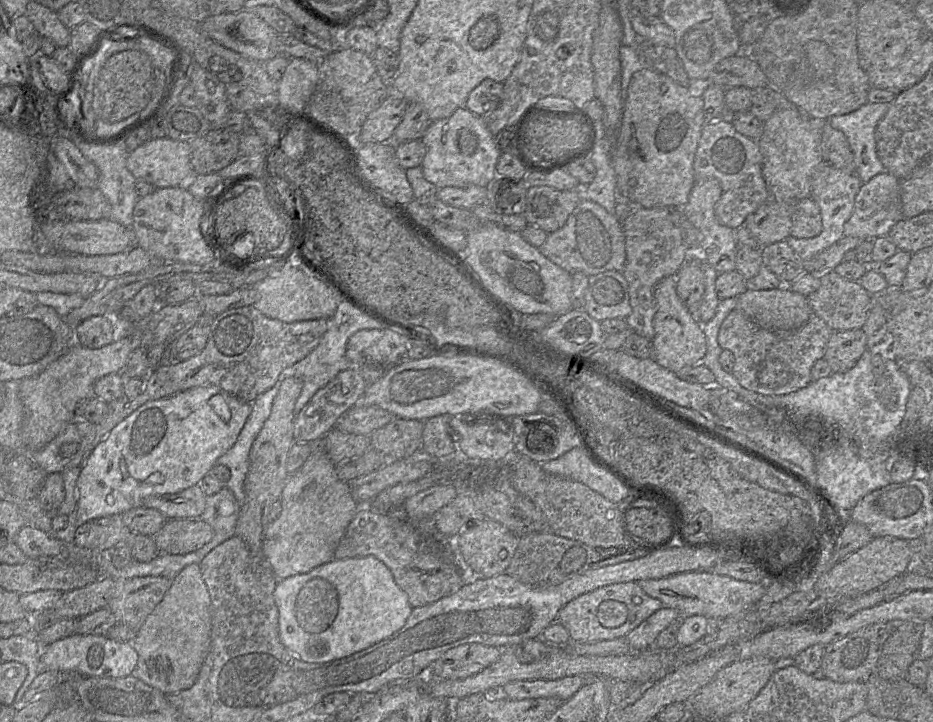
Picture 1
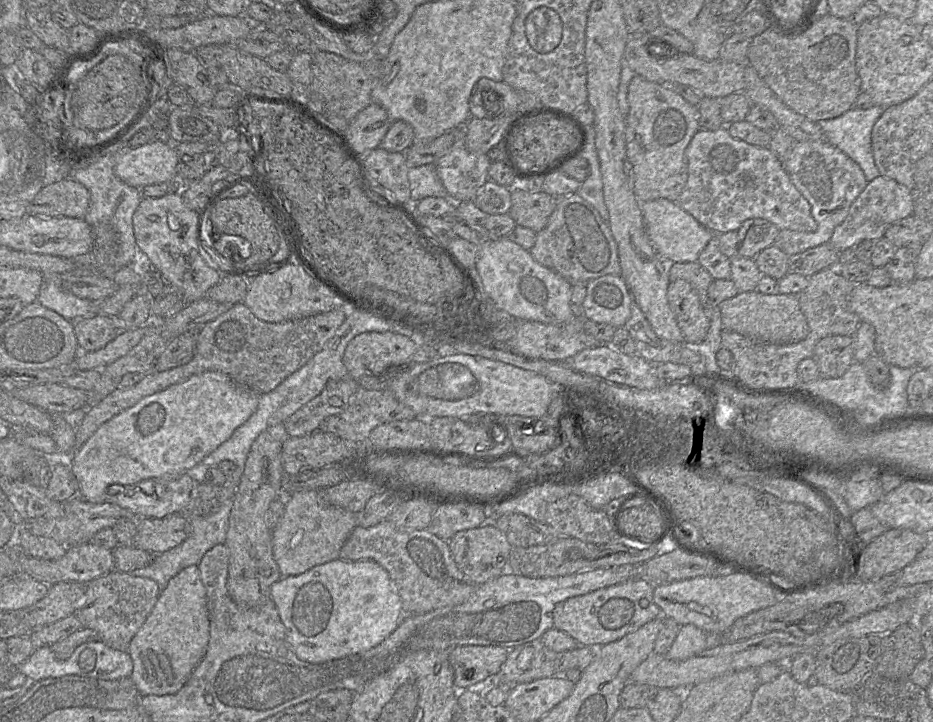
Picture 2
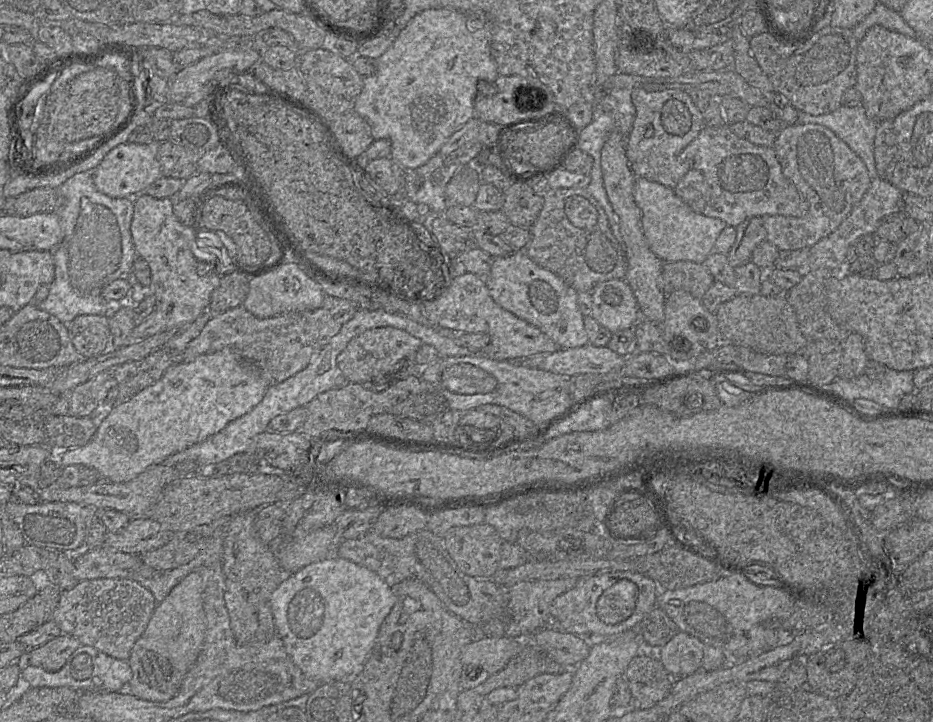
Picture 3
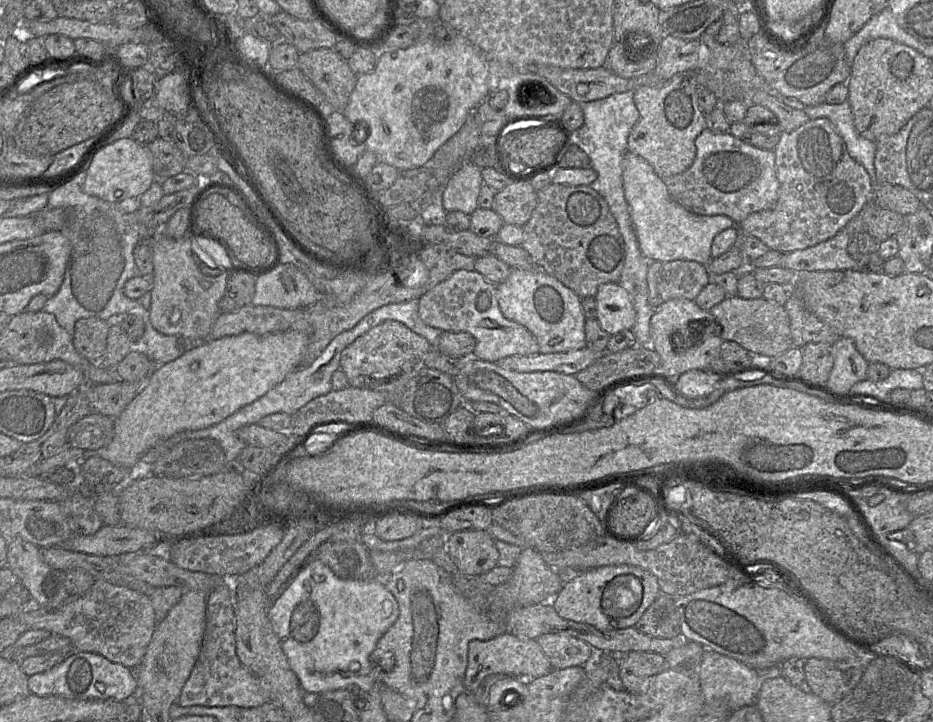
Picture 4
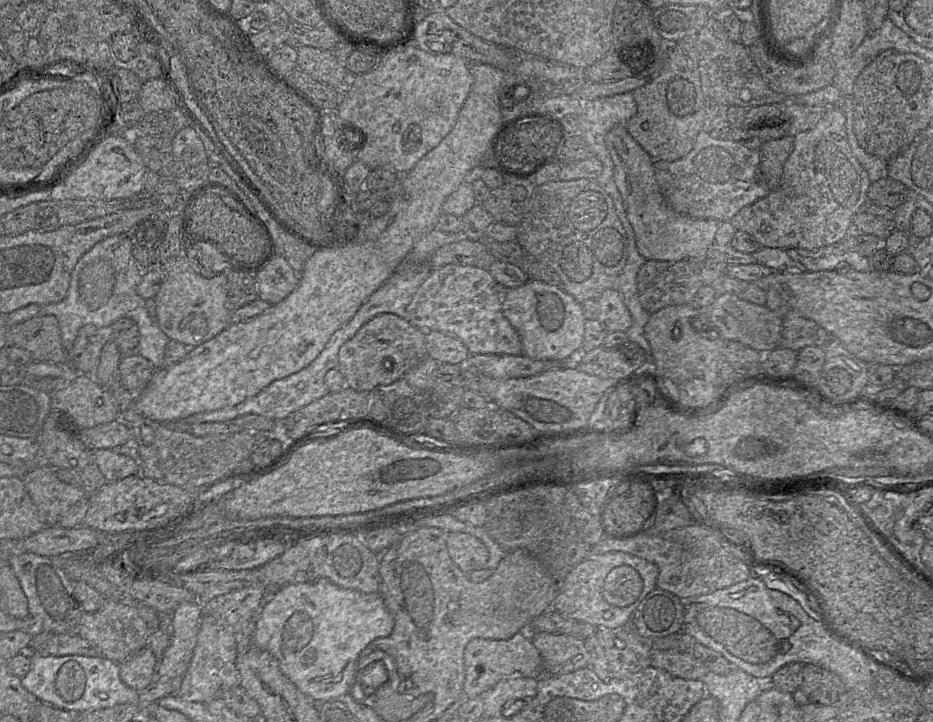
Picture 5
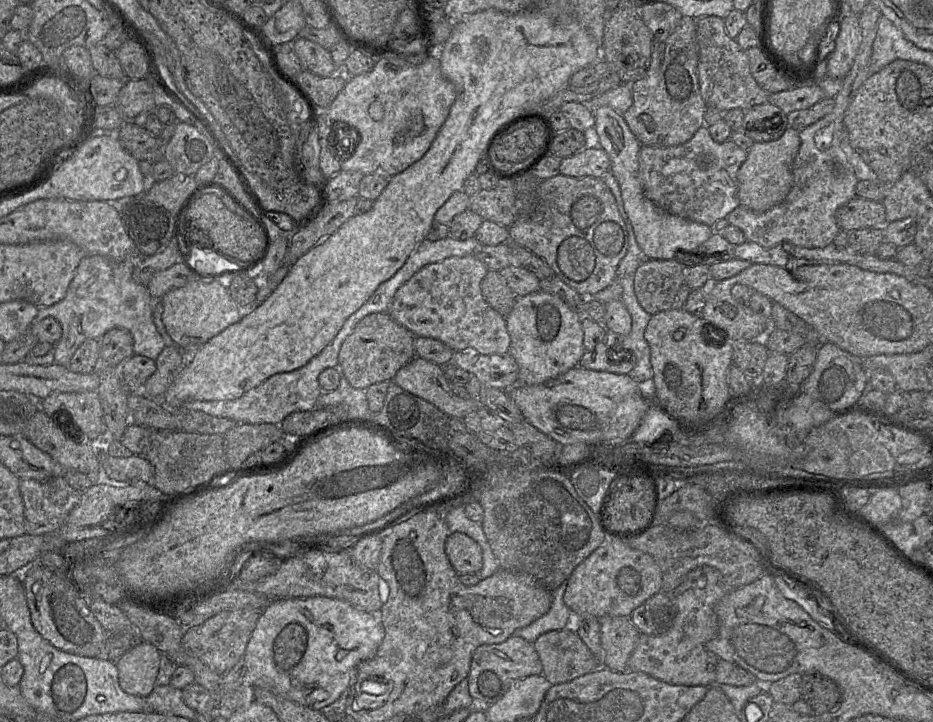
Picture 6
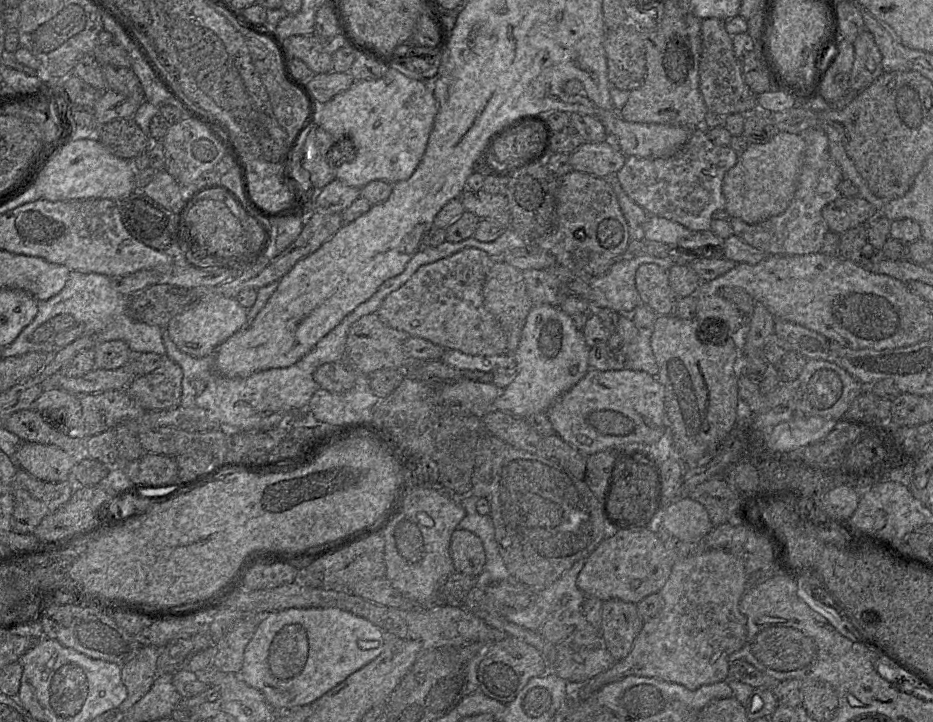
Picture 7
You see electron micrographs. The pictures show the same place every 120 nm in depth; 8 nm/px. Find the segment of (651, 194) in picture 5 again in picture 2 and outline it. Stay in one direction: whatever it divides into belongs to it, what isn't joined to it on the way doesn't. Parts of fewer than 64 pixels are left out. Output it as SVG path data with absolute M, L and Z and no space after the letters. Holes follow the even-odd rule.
M658 198L642 202L641 209L648 237L668 263L697 261L701 251L715 235L675 201Z

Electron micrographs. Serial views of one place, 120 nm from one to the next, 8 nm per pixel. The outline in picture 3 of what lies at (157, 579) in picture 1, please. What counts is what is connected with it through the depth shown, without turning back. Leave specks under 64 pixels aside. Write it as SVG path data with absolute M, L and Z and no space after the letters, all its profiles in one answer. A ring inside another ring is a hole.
M122 578L84 580L62 591L59 603L52 615L63 632L77 638L83 646L97 650L119 660L129 660L136 641L146 630L157 607L148 589L137 581Z

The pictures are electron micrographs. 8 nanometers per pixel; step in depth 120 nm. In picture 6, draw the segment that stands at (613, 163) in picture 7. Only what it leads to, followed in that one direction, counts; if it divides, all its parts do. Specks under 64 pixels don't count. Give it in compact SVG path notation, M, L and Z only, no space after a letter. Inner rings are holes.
M584 148L572 156L563 158L560 174L569 177L597 177L610 170L611 163L605 150Z

